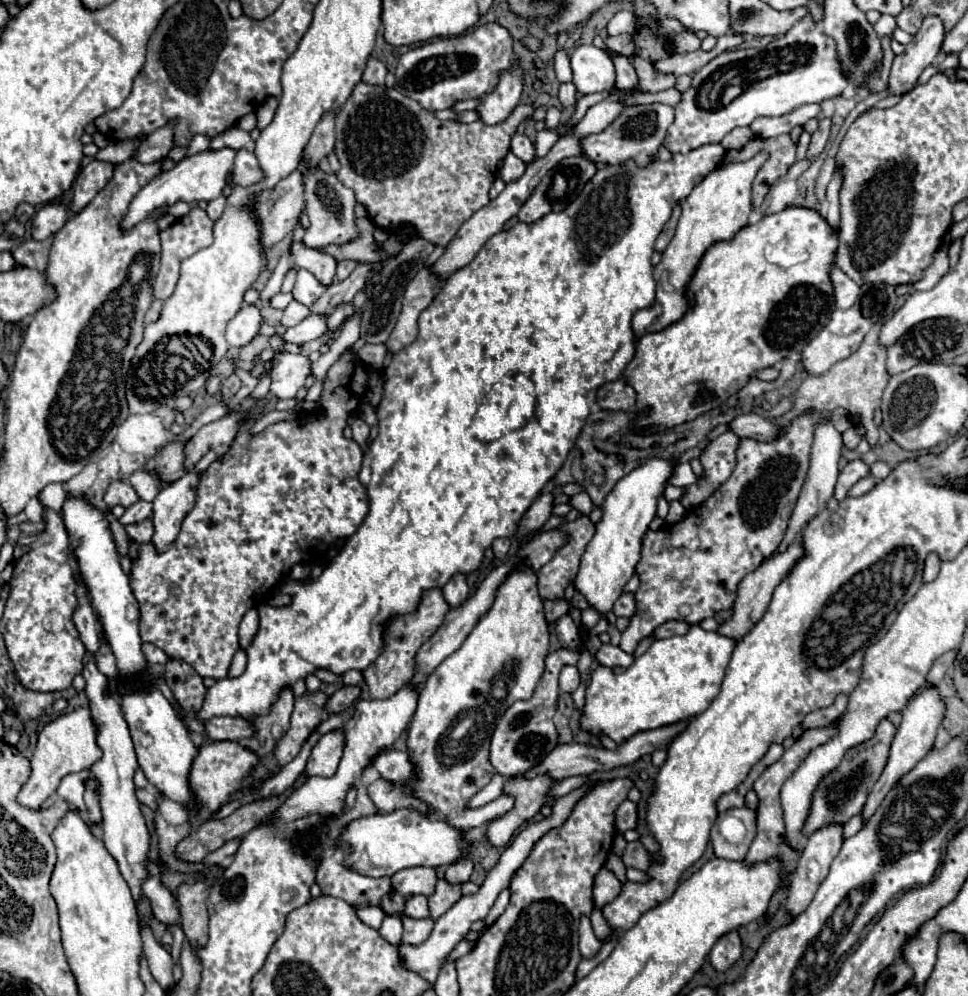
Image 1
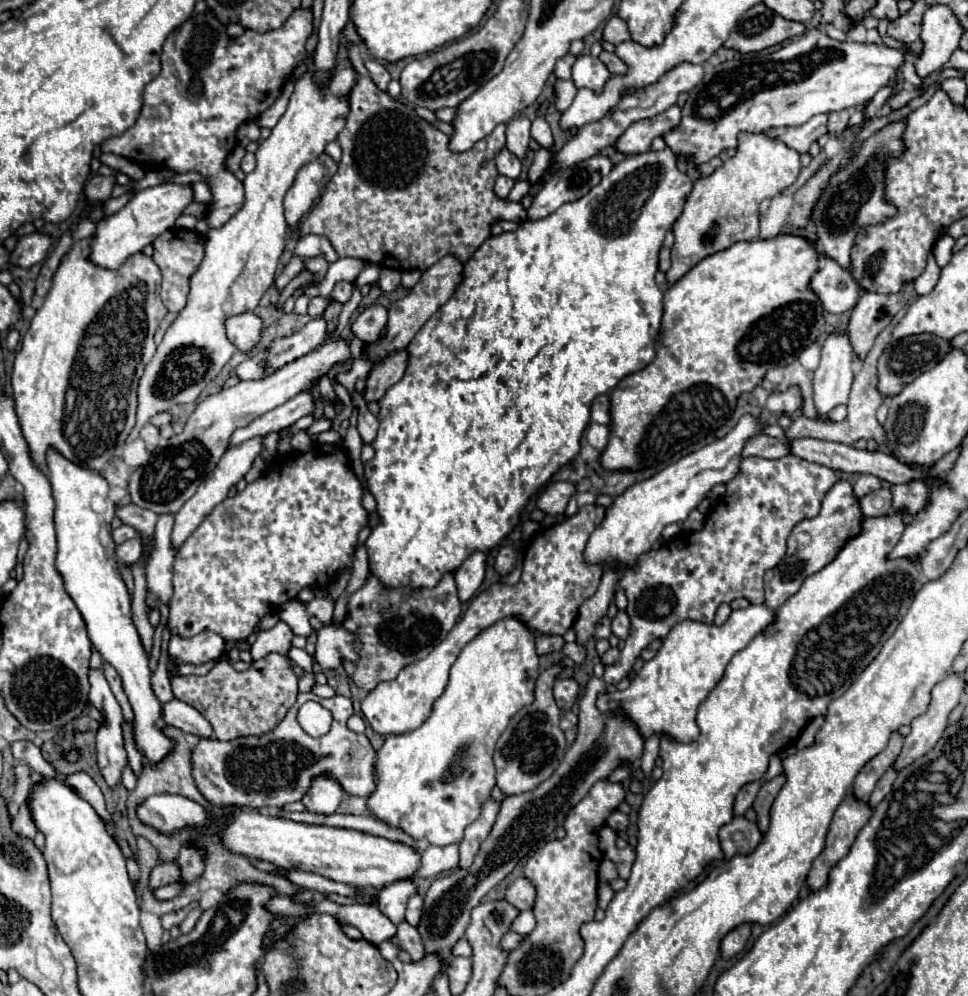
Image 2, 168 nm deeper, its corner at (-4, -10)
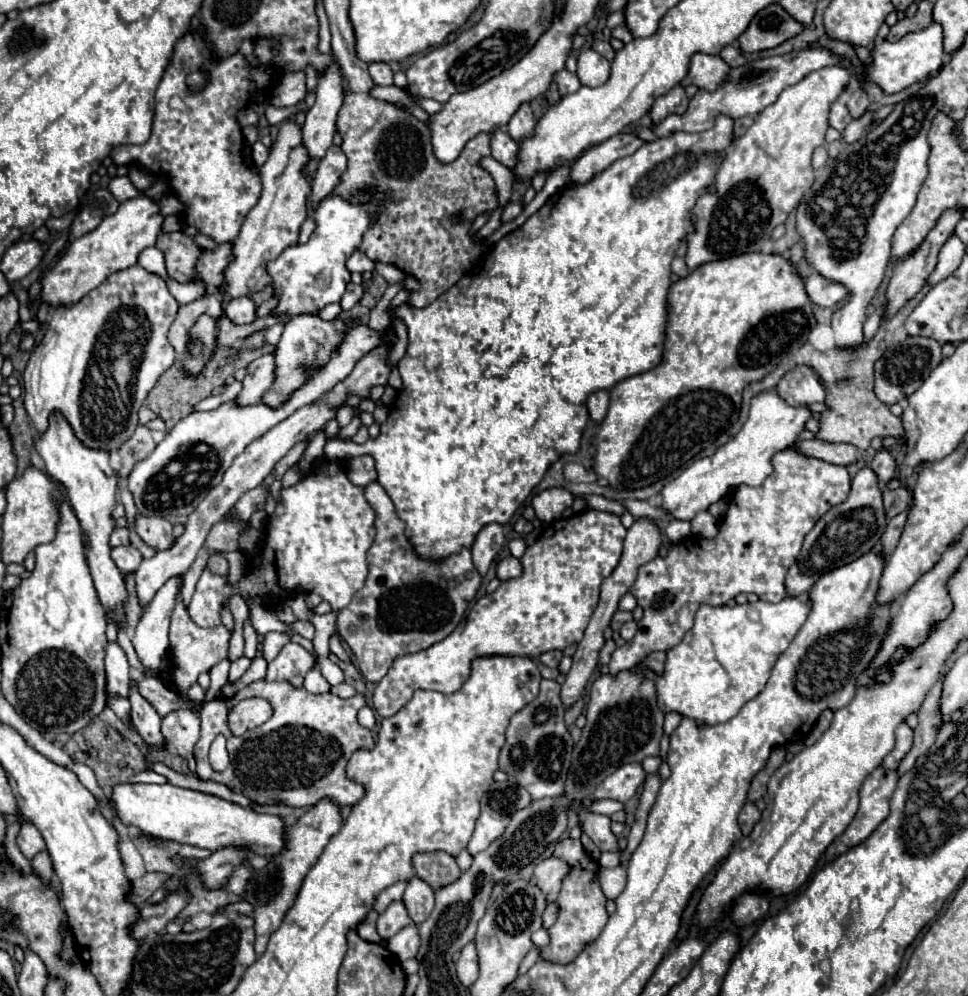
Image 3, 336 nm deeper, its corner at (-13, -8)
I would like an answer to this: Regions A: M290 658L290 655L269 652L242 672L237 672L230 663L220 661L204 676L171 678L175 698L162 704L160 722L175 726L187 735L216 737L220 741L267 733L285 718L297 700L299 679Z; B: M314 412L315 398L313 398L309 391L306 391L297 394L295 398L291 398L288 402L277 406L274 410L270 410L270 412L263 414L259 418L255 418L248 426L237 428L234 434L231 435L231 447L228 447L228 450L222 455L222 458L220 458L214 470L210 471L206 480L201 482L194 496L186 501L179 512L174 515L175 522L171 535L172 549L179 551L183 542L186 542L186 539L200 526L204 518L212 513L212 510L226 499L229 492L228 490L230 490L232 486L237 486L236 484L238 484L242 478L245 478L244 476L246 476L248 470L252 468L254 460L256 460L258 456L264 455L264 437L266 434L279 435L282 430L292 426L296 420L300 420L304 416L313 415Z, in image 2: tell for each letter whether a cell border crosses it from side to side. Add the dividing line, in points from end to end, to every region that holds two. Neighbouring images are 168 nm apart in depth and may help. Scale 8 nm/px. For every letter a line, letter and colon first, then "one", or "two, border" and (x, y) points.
A: two, border (175, 698), (177, 697), (189, 703), (209, 723), (213, 736)
B: two, border (264, 436), (250, 437), (231, 446)

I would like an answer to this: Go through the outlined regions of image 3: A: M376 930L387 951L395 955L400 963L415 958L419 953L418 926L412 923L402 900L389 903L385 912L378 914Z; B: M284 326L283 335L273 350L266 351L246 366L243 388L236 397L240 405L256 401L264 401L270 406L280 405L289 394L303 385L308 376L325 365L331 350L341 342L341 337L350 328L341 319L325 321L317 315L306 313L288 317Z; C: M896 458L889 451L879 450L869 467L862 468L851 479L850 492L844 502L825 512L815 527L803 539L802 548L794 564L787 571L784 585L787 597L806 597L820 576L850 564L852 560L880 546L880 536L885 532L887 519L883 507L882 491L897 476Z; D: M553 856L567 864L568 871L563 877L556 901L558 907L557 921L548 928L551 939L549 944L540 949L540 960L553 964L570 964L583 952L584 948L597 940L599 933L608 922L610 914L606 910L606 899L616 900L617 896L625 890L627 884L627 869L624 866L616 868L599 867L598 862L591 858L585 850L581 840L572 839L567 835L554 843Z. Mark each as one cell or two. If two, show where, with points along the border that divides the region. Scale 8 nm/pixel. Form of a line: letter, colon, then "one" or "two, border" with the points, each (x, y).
A: two, border (411, 923), (402, 927), (391, 937), (387, 937), (383, 941)
B: two, border (273, 350), (276, 364), (274, 381), (261, 396), (261, 400)
C: two, border (869, 466), (876, 475), (877, 485), (882, 490)
D: two, border (600, 867), (597, 877), (600, 889), (606, 898)

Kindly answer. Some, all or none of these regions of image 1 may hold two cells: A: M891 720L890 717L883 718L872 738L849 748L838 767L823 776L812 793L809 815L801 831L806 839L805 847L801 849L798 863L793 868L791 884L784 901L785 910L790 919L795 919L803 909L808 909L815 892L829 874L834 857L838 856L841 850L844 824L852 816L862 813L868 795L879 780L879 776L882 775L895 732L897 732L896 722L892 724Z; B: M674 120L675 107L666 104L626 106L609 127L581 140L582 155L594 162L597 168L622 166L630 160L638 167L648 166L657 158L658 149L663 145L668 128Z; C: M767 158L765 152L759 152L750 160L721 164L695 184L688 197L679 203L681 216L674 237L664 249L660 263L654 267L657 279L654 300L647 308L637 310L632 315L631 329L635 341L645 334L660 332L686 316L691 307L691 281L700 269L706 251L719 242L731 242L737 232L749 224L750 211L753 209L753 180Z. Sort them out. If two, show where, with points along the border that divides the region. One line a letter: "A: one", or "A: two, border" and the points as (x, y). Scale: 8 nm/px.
A: two, border (842, 826), (831, 824), (820, 827), (806, 840)
B: one
C: one

